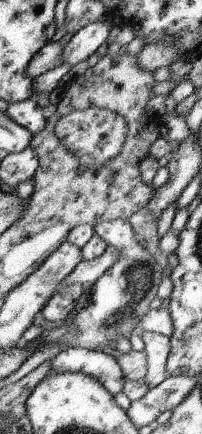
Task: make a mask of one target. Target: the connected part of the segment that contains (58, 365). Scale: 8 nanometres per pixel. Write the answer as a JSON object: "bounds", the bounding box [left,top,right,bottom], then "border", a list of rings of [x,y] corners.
{"bounds":[50,348,123,396],"border":[[[67,348],[50,359],[52,372],[82,372],[95,378],[112,396],[120,393],[123,374],[115,358],[102,351]]]}

